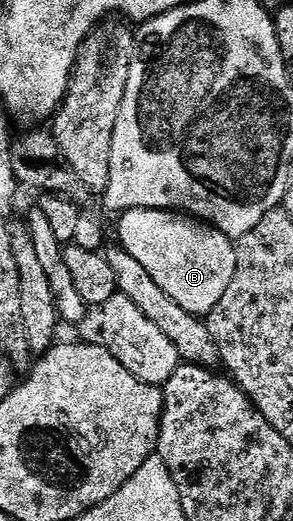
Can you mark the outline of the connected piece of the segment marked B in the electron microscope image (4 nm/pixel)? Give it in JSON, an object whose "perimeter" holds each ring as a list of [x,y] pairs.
{"perimeter":[[[127,210],[118,222],[118,238],[123,250],[136,256],[148,276],[184,308],[184,312],[192,312],[199,316],[209,316],[212,308],[220,304],[220,296],[228,292],[228,284],[232,284],[232,276],[236,276],[235,243],[224,232],[199,219],[189,217],[173,210]]]}

